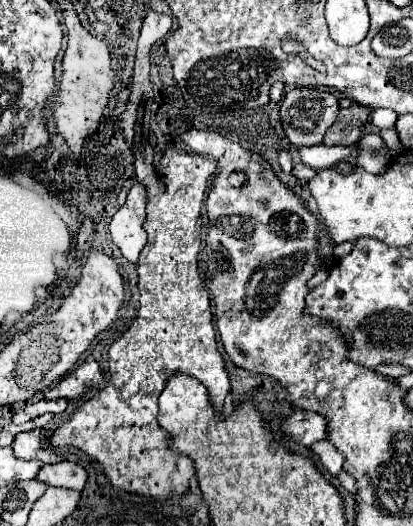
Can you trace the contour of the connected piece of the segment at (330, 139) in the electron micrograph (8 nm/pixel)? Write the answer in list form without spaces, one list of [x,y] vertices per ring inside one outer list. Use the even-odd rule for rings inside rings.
[[[354,106],[340,110],[336,122],[328,128],[324,136],[326,146],[352,146],[358,142],[362,134],[362,122],[360,118],[364,116],[364,110],[356,110]]]

